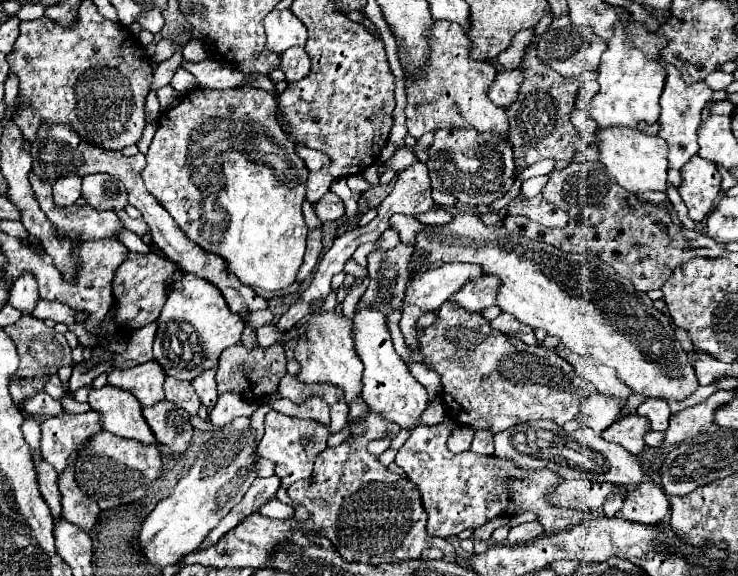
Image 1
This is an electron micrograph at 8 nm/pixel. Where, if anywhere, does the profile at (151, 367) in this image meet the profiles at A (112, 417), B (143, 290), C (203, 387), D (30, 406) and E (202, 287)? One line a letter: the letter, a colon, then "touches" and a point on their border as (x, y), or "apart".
A: touches (128, 392)
B: apart
C: apart
D: apart
E: touches (160, 365)

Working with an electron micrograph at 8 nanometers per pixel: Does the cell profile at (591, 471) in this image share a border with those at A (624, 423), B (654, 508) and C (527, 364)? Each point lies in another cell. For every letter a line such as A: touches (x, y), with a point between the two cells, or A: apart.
A: touches (619, 445)
B: touches (637, 484)
C: touches (511, 426)

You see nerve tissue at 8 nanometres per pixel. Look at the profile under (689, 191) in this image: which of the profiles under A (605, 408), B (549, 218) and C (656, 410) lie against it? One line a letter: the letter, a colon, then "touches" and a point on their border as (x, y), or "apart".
A: apart
B: apart
C: apart

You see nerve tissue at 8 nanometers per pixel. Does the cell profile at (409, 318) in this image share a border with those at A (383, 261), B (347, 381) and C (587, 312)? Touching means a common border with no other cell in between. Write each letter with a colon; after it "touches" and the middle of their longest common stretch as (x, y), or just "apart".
A: touches (403, 293)
B: apart
C: touches (465, 262)

